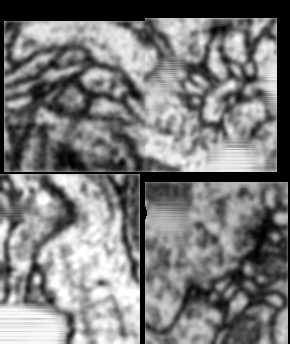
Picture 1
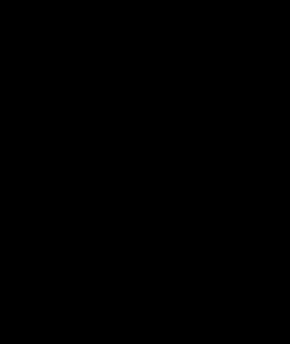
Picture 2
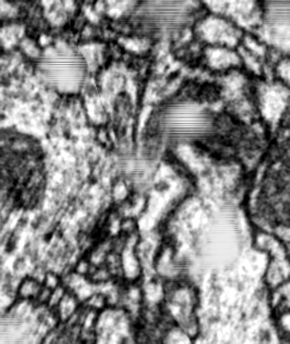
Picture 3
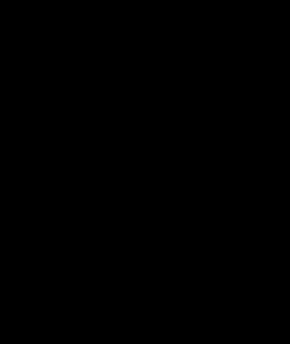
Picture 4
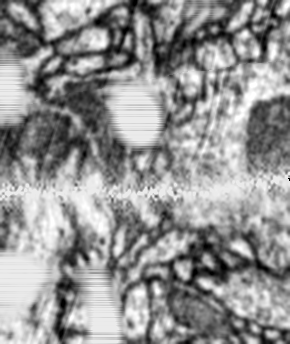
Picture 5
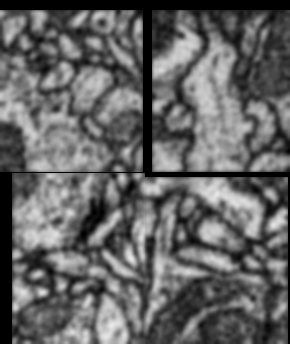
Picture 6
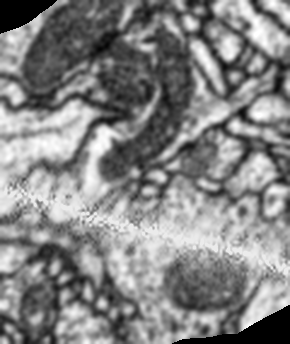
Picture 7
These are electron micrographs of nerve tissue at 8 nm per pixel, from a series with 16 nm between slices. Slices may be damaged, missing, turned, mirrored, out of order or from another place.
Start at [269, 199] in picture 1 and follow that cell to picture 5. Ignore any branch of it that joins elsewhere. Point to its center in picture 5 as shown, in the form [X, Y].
[159, 163]

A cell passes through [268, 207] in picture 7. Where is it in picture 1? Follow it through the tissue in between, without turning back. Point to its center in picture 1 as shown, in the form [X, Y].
[216, 103]

